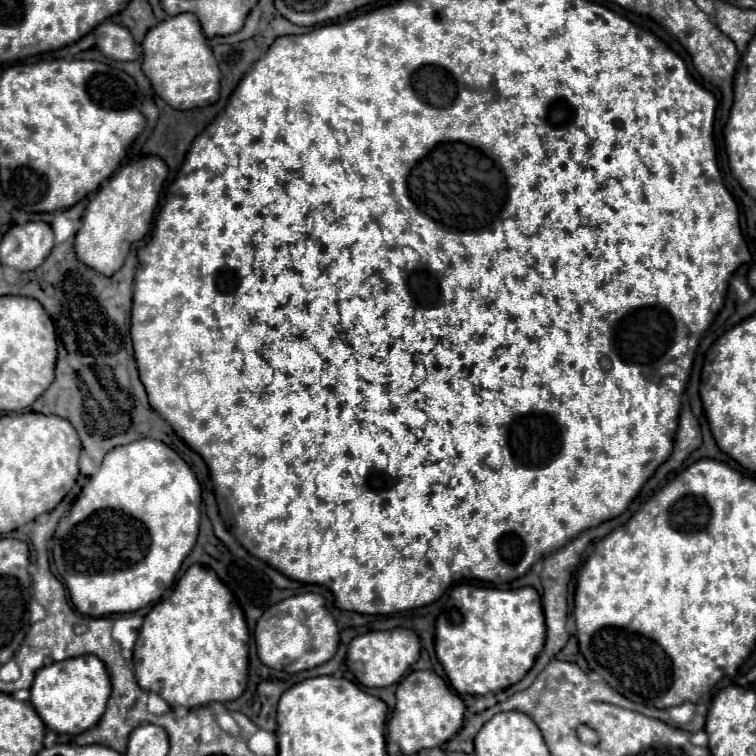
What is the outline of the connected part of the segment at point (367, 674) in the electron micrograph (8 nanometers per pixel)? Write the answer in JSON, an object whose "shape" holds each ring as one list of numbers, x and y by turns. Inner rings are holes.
{"shape":[[393,628,393,630,375,630,361,636,355,636,347,650,347,666,355,674,357,682,369,688,391,686,401,680,401,676,409,670,411,664,419,660,419,638,415,632,407,628]]}

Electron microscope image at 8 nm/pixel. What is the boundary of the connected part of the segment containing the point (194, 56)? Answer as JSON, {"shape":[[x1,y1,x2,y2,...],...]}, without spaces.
{"shape":[[195,14,169,16,153,26,143,40,143,72,157,96,177,110,191,110,219,100,219,66]]}

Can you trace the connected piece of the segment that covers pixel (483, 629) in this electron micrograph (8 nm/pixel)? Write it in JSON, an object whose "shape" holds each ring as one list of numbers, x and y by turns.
{"shape":[[459,584,437,618,435,654,459,694,486,695,517,684,545,644,545,616,535,588,497,590]]}

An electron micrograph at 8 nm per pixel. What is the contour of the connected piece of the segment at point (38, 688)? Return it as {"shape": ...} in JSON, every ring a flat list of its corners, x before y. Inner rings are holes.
{"shape":[[97,656,69,658,37,670,31,686,31,704,45,726,57,734,81,734,95,726,105,712,111,694,111,680]]}

